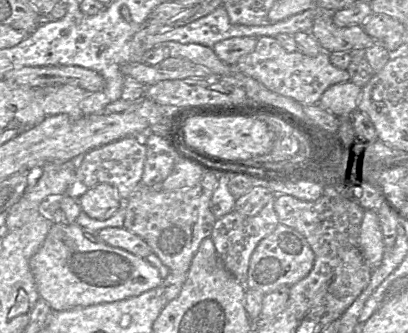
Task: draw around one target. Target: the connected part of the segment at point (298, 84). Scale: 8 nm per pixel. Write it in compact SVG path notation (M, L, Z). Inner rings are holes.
M257 38L254 50L243 56L235 65L233 72L249 76L263 84L268 90L291 98L302 106L318 104L322 94L337 83L350 81L347 69L339 69L330 61L330 54L322 51L317 56L307 56L299 51L286 51L275 38Z

